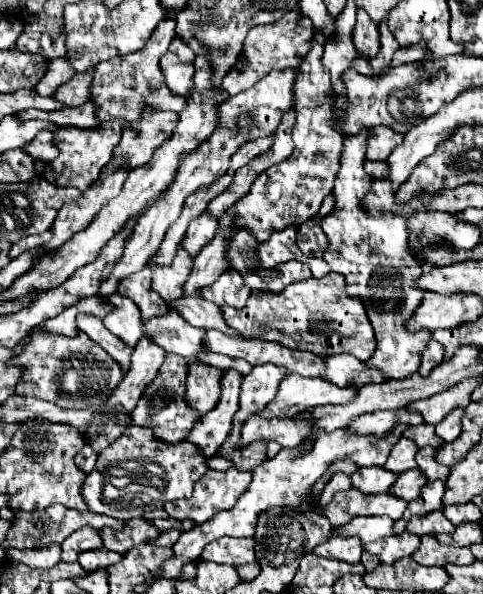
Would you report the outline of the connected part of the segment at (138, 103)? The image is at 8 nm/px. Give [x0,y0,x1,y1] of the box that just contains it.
[91,18,186,122]

